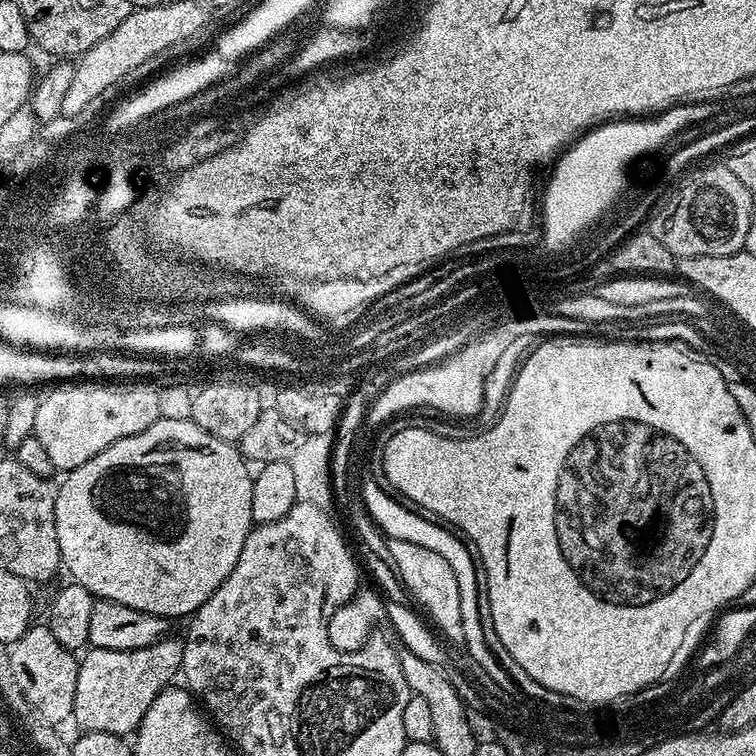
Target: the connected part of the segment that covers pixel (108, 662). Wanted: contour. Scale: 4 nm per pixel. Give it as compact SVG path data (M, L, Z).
M165 638L142 650L102 650L89 647L79 657L78 690L74 690L72 719L84 732L105 732L127 737L135 733L150 702L177 679L184 653L183 639Z

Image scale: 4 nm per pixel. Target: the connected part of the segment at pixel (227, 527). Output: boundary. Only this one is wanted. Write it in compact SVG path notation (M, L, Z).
M189 418L187 420L159 419L142 434L130 434L130 438L122 438L114 442L114 446L106 446L102 454L94 454L90 462L82 462L72 472L63 477L64 481L56 488L56 505L54 506L54 522L58 530L58 550L63 571L69 572L75 583L90 590L93 597L102 600L113 600L122 606L130 606L130 610L142 610L146 614L154 614L165 618L172 616L191 617L193 612L206 602L226 582L230 570L234 570L234 562L238 562L238 554L242 554L242 546L252 533L252 481L253 473L248 473L249 465L240 454L235 443L214 438L214 434L206 434L202 426L198 426Z

